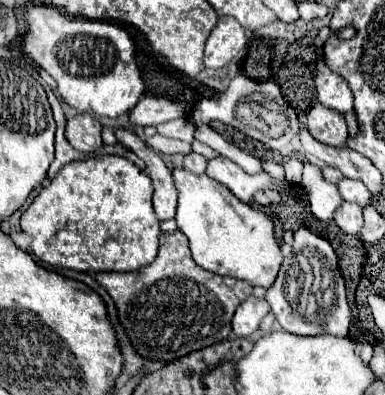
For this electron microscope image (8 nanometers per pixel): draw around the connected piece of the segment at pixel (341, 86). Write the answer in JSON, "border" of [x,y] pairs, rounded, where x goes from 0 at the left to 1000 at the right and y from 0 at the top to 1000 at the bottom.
{"border":[[[842,157],[826,162],[816,208],[821,208],[826,253],[847,273],[862,273],[883,289],[899,289],[904,278],[919,273],[919,243],[914,243],[904,208],[888,192],[878,192],[873,182],[862,182]]]}

